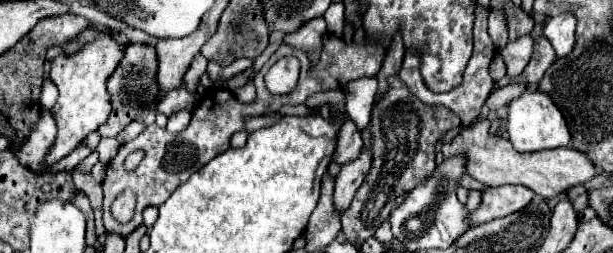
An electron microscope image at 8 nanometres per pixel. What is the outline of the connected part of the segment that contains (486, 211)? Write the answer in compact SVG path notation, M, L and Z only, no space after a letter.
M499 186L487 188L481 200L481 206L475 212L469 212L471 224L483 224L495 218L509 216L525 208L533 198L533 192L525 186Z

